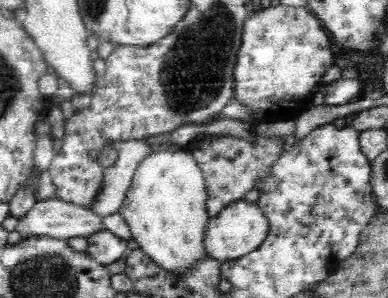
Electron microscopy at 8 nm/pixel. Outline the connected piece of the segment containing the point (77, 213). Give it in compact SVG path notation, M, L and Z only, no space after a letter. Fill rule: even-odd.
M58 195L44 200L36 200L36 205L18 222L16 231L22 236L51 236L60 239L72 239L78 237L90 238L98 232L104 232L106 225L104 219L93 214L89 209L73 202L66 201Z

